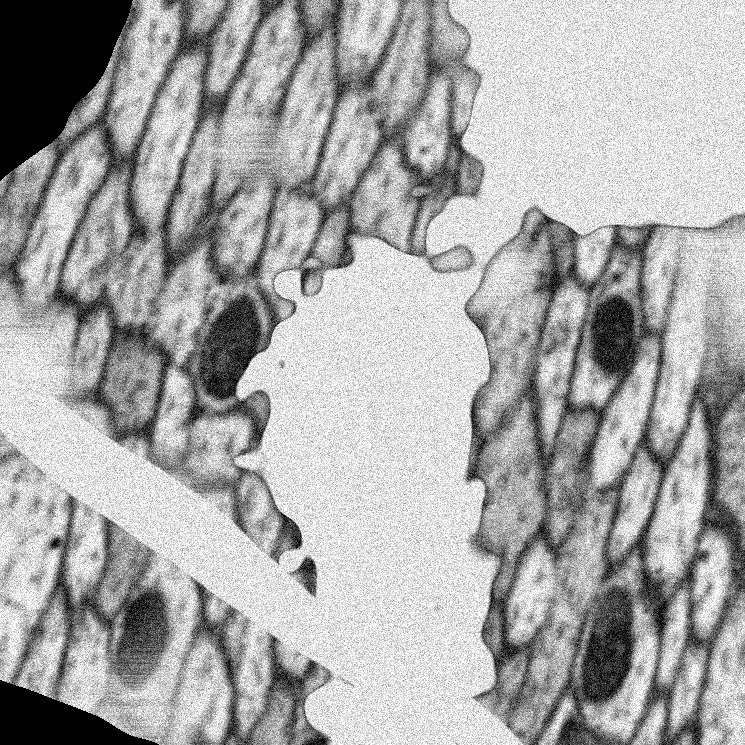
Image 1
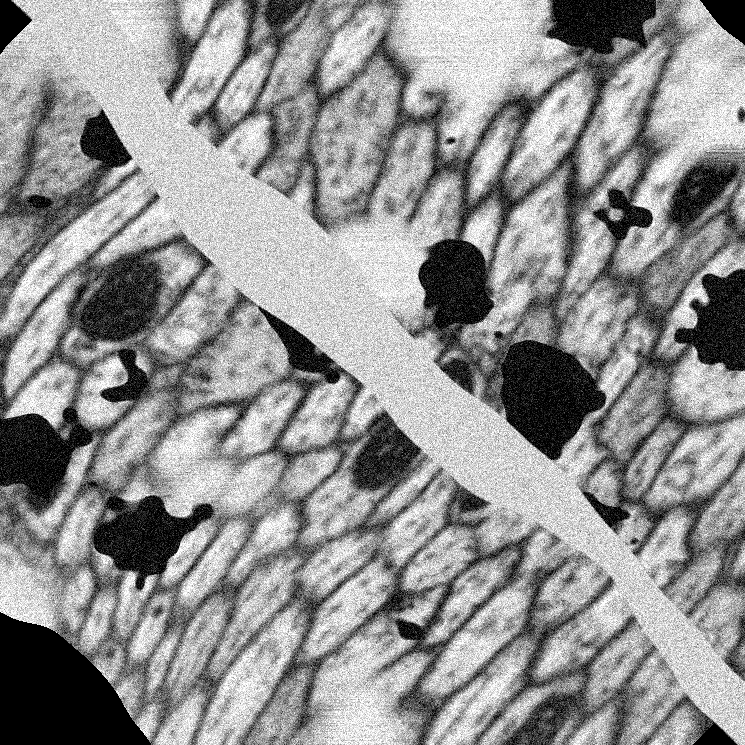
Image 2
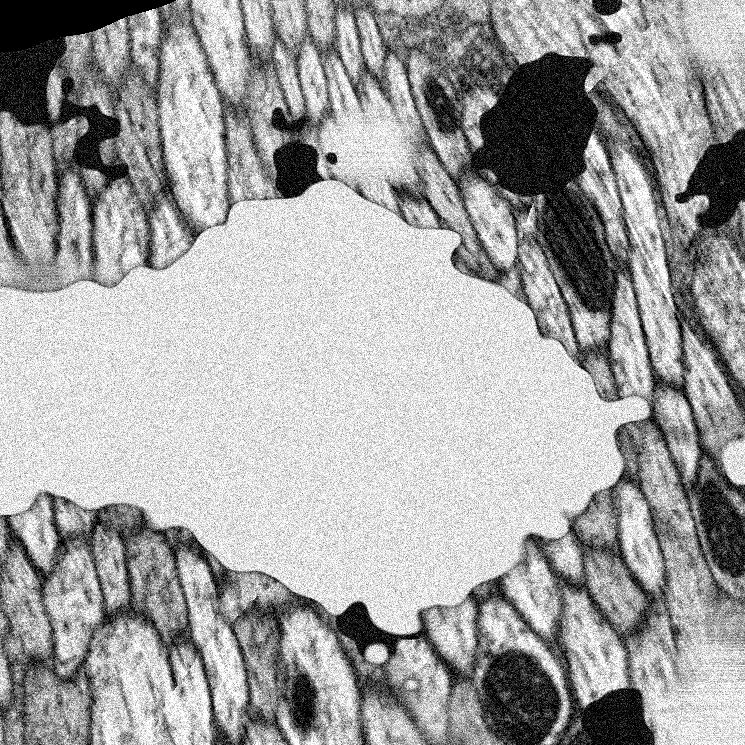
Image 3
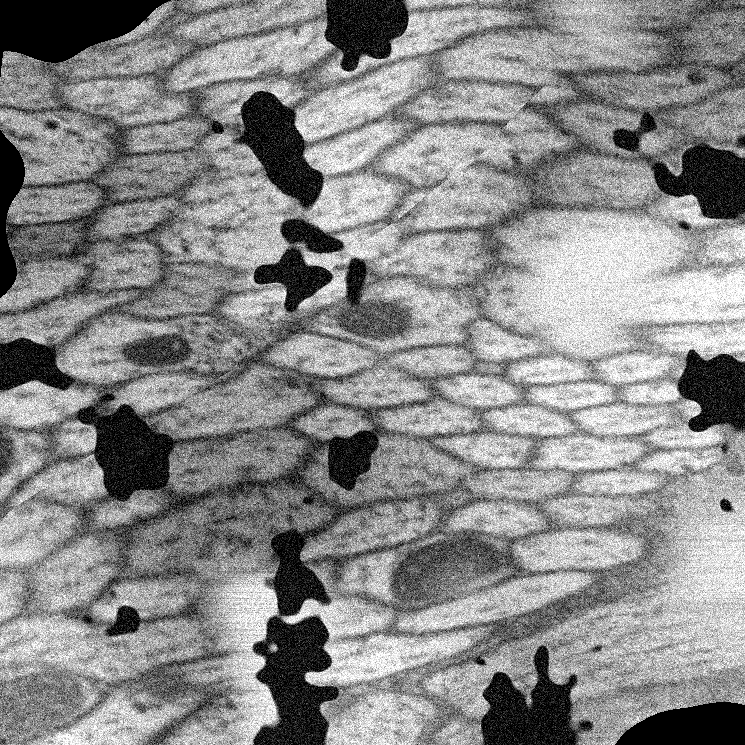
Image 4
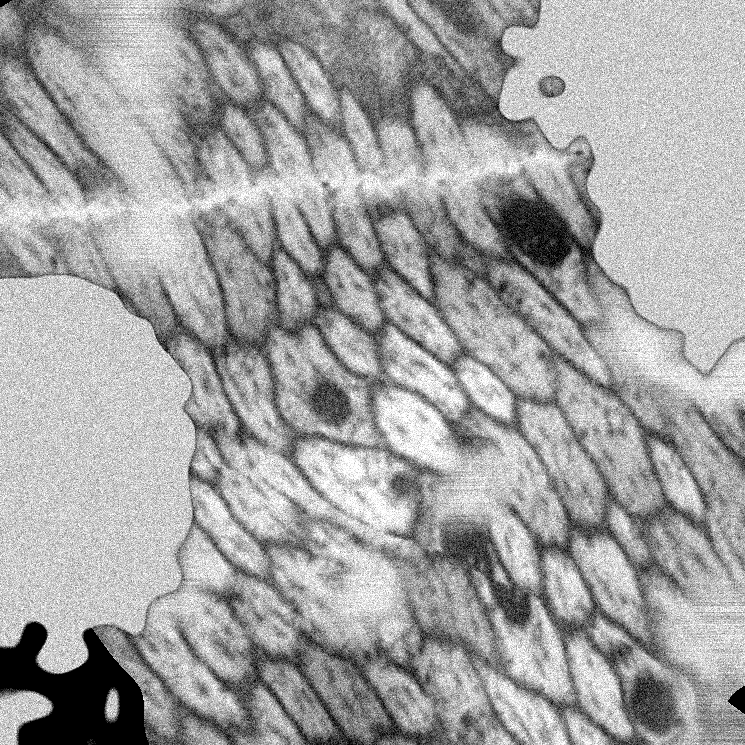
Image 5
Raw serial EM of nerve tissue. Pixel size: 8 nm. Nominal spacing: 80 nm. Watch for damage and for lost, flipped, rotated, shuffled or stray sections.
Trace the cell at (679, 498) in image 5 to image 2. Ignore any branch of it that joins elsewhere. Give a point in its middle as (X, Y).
(351, 44)

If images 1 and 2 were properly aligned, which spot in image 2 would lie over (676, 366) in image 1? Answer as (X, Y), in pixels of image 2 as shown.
(70, 252)

